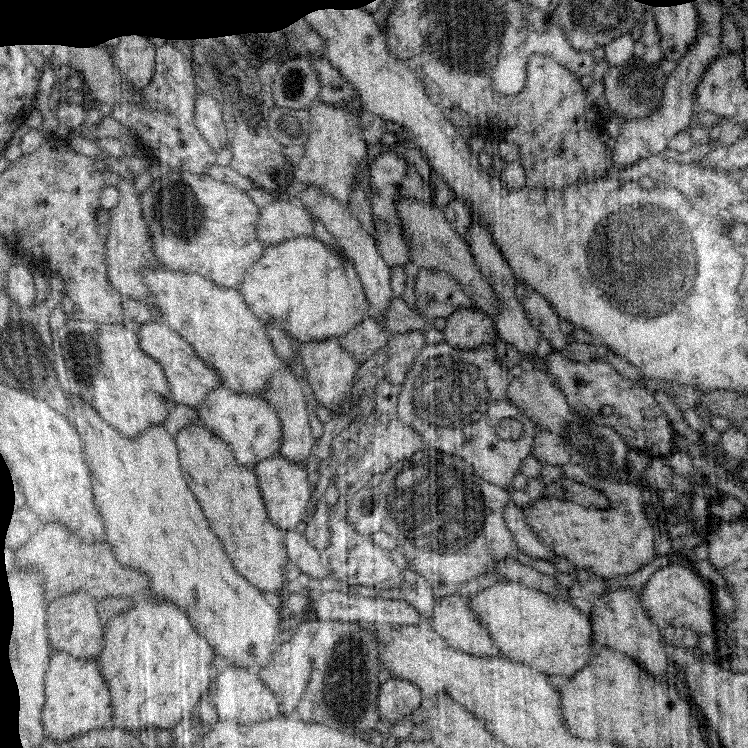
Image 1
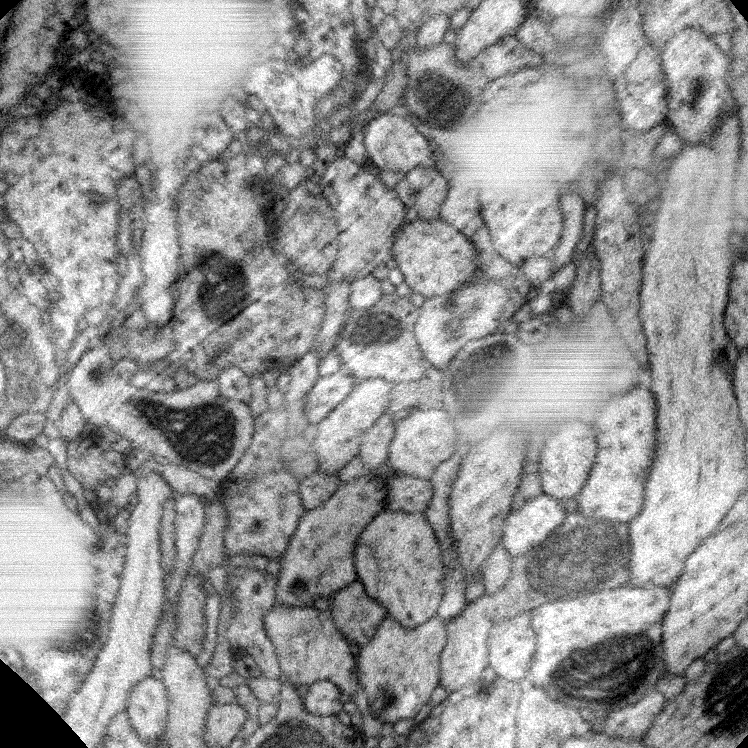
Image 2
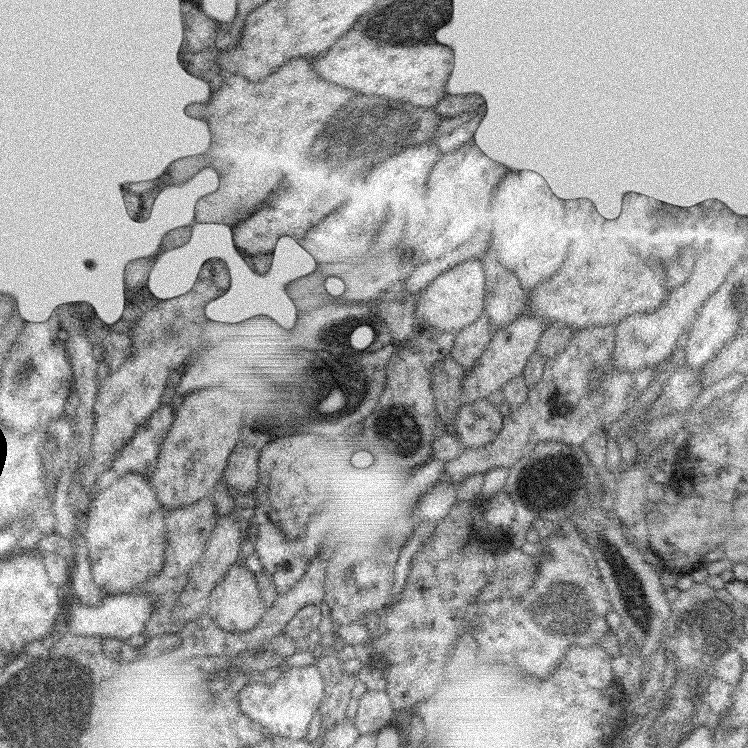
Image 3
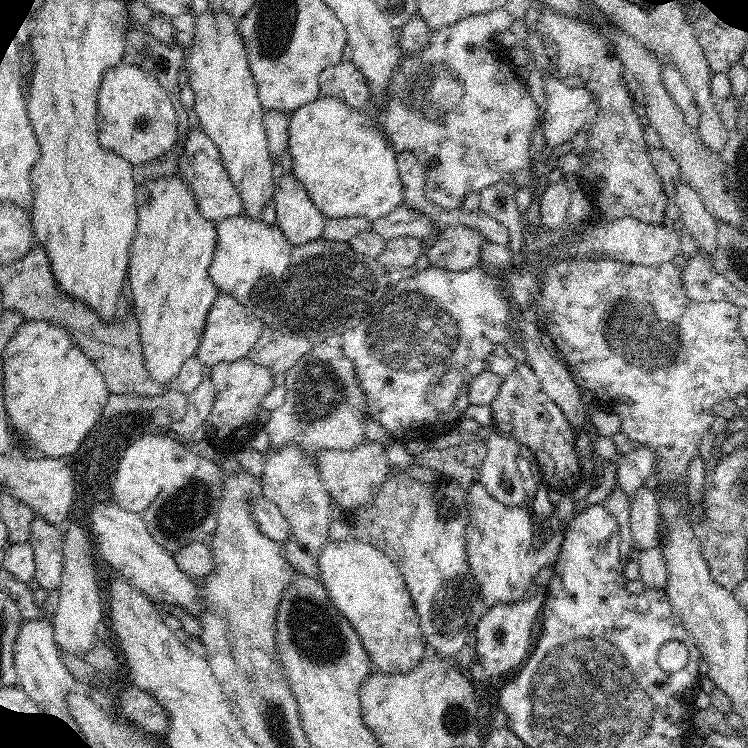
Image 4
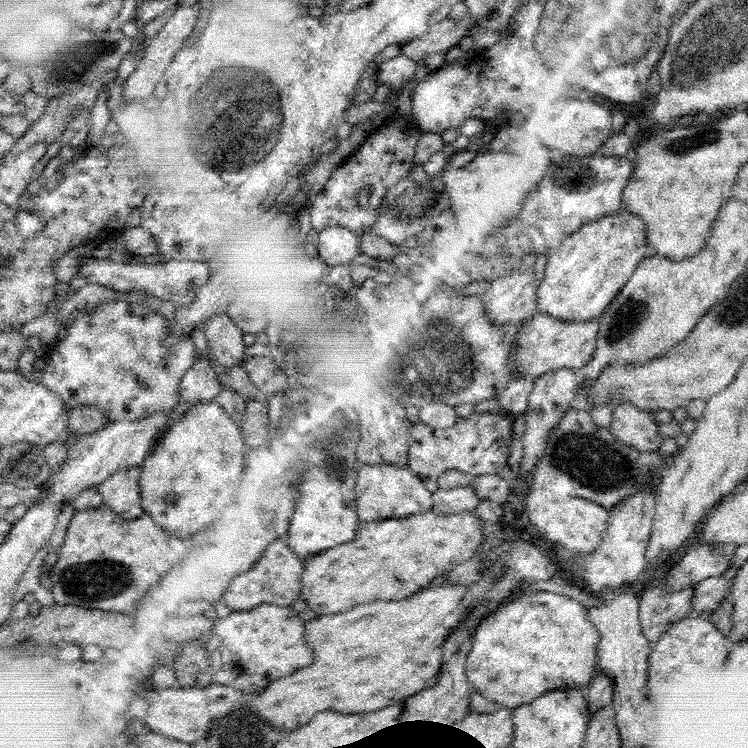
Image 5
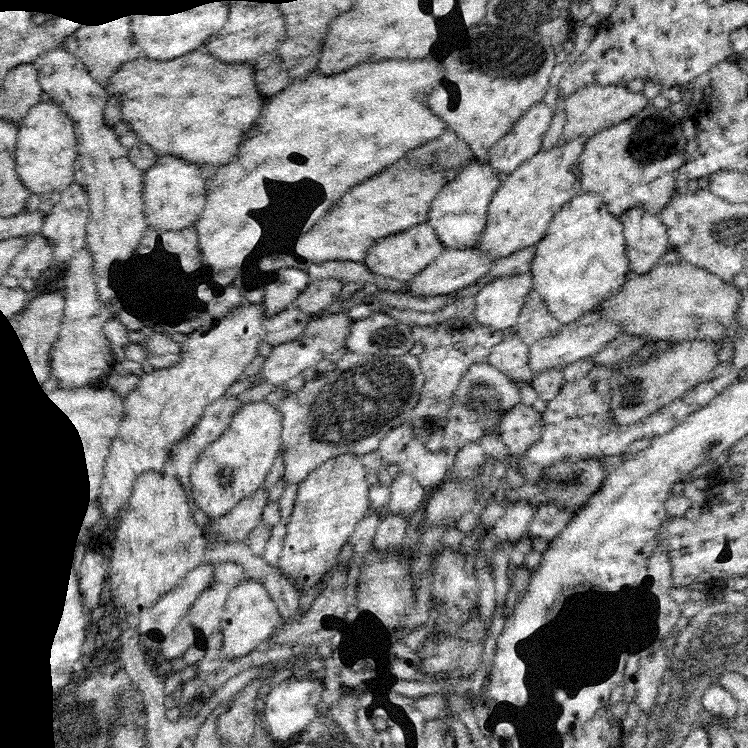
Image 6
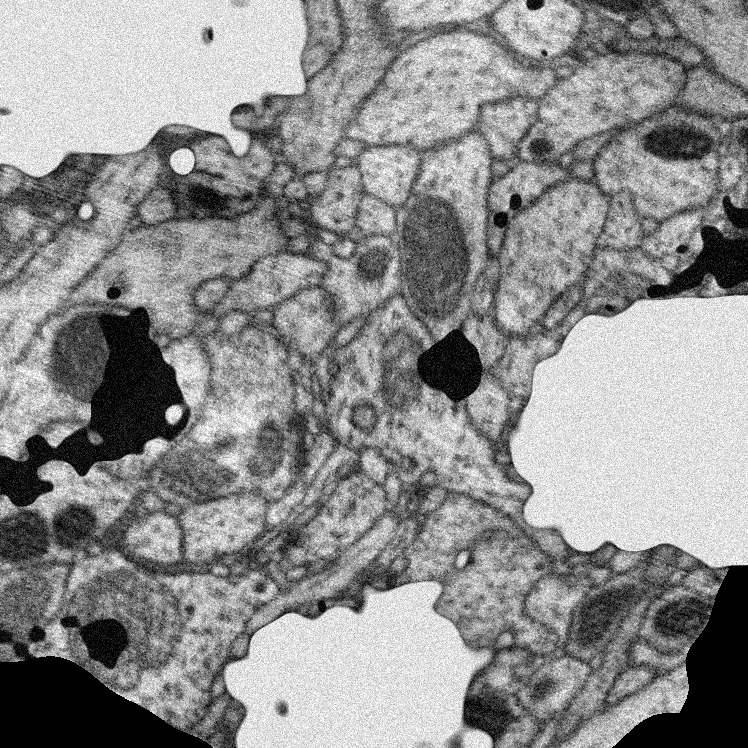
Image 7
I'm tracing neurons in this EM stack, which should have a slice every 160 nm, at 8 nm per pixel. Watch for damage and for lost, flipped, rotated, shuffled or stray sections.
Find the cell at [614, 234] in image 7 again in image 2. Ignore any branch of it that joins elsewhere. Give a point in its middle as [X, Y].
[356, 617]

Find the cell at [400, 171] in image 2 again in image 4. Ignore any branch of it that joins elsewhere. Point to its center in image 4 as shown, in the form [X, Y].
[504, 636]

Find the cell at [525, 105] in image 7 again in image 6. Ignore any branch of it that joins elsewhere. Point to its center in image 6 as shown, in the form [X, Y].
[525, 140]

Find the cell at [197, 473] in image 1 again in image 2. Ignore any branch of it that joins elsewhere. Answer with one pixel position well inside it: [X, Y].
[624, 431]

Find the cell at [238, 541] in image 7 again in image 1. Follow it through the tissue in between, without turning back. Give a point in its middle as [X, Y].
[615, 542]

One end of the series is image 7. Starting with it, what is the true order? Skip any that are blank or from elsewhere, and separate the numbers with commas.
7, 4, 5, 1, 6, 3, 2

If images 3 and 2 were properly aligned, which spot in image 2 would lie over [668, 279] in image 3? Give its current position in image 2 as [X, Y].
[253, 631]

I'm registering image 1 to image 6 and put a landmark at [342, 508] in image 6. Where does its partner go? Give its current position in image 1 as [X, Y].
[554, 519]

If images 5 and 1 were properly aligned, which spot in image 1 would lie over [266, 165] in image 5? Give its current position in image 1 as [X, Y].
[607, 301]

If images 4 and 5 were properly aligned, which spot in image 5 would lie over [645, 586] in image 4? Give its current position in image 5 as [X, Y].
[460, 20]

